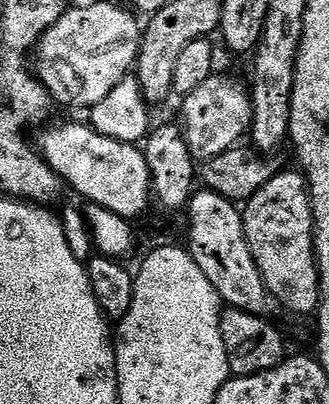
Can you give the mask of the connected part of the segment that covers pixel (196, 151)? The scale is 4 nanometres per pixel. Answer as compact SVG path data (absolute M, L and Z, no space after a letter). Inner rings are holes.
M212 75L197 87L197 91L186 94L183 101L181 128L189 151L196 162L206 163L210 157L221 155L236 148L242 137L248 136L251 127L251 94L248 86L231 77Z

